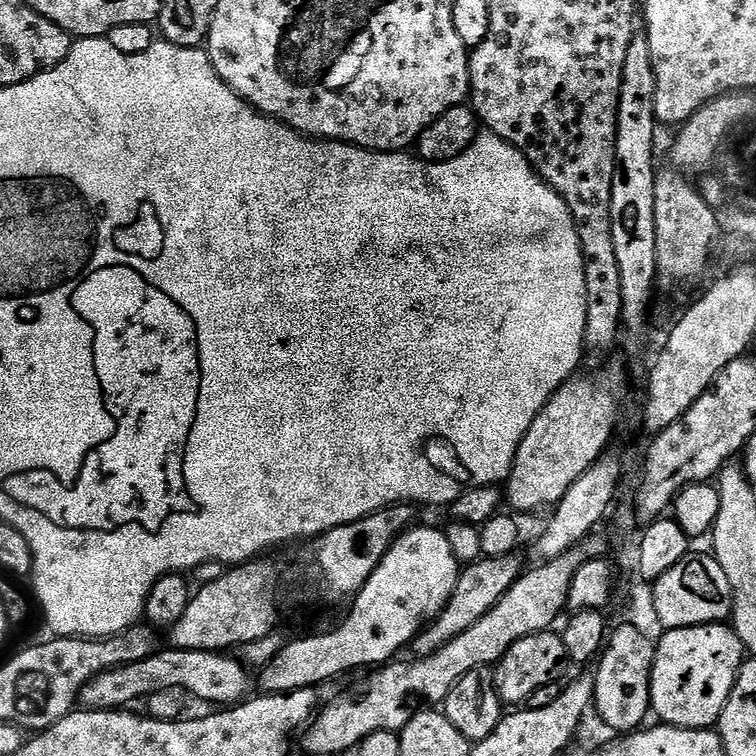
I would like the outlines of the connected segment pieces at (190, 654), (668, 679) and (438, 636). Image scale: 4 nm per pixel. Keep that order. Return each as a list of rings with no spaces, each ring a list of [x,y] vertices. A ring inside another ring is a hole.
[[[173,647],[167,651],[158,650],[142,662],[98,674],[80,691],[79,703],[88,710],[124,710],[135,700],[143,701],[158,690],[171,688],[183,688],[189,697],[216,704],[212,706],[235,706],[249,695],[248,672],[238,661],[231,660],[231,655]]]
[[[727,623],[703,624],[693,628],[669,628],[664,637],[654,644],[652,658],[652,695],[651,711],[660,715],[659,719],[675,728],[707,728],[715,729],[720,722],[720,715],[730,698],[730,690],[734,690],[736,675],[746,659],[744,644],[738,634]]]
[[[513,554],[502,558],[481,558],[476,563],[467,565],[460,573],[448,604],[441,610],[439,616],[423,631],[417,633],[415,639],[412,640],[411,655],[419,658],[442,650],[442,646],[446,646],[451,640],[458,638],[458,634],[462,634],[462,630],[470,630],[470,626],[474,626],[474,622],[478,622],[478,618],[490,614],[490,610],[506,594],[506,590],[510,590],[510,586],[522,575],[518,557],[519,555]]]

